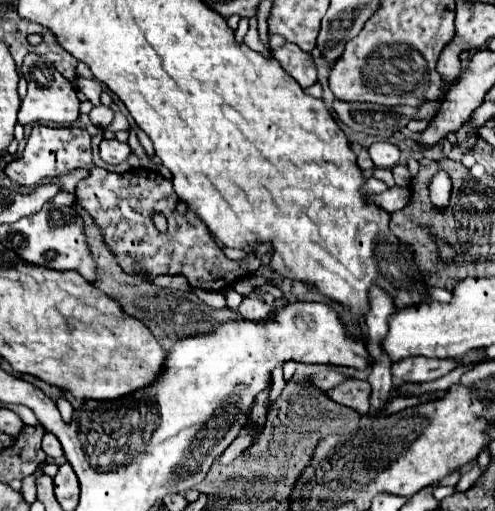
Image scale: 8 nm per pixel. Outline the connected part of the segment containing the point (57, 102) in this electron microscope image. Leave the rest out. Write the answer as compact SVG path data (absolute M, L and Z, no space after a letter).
M27 53L21 65L21 73L27 79L29 91L25 99L21 101L19 109L19 123L29 125L29 123L43 123L43 121L53 121L57 125L71 125L79 117L79 99L75 95L75 87L71 81L61 77L61 73L55 69L51 61L47 61L41 55Z

